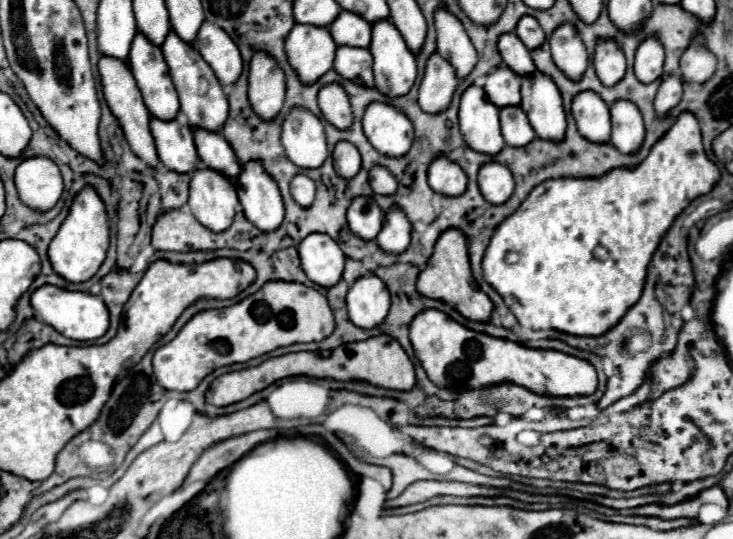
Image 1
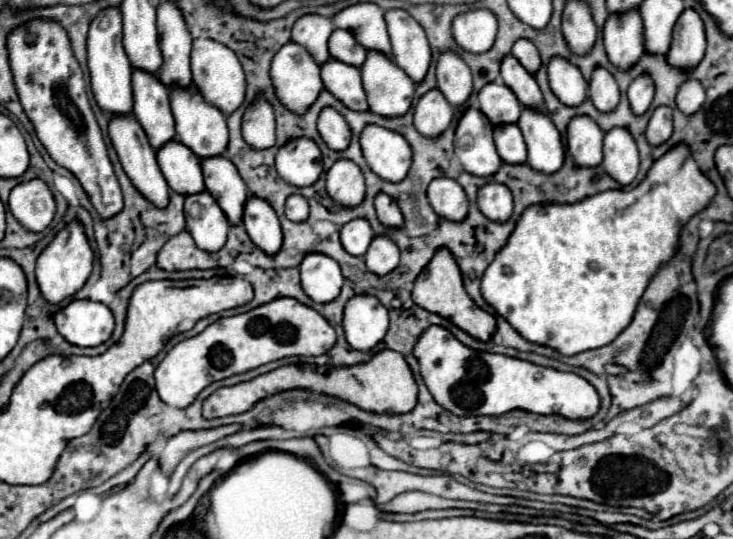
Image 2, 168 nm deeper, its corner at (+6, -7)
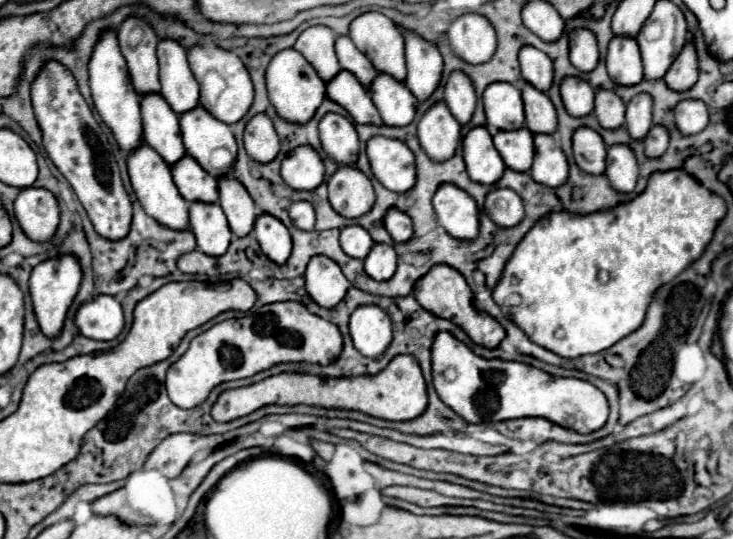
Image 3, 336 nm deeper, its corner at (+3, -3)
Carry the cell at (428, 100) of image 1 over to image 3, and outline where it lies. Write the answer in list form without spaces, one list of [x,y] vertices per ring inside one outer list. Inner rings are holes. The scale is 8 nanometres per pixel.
[[[435,102],[417,124],[417,138],[431,160],[447,160],[459,142],[461,124],[445,102]]]

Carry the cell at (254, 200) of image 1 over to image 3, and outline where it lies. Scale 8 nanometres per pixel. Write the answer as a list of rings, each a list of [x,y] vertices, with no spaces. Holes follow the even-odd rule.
[[[261,214],[255,220],[255,236],[267,258],[283,264],[291,254],[291,234],[281,220],[271,214]]]

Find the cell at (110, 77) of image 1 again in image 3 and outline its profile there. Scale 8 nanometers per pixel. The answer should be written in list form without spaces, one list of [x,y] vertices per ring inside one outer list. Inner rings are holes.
[[[141,142],[135,150],[127,156],[127,168],[131,176],[133,190],[137,194],[137,200],[141,200],[141,206],[149,216],[153,216],[159,224],[165,224],[167,228],[187,228],[189,226],[189,202],[183,200],[183,196],[177,192],[177,186],[173,184],[171,170],[167,162],[145,142]]]

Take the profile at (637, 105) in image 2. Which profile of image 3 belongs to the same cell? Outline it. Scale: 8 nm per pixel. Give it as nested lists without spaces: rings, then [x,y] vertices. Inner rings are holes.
[[[647,92],[633,96],[633,100],[627,104],[625,126],[633,138],[645,138],[645,134],[649,132],[649,128],[653,124],[651,110],[653,110],[653,98]]]

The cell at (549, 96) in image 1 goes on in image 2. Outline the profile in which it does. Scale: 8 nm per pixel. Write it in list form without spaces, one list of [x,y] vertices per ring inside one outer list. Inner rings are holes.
[[[524,108],[518,120],[528,146],[528,164],[536,172],[554,174],[564,164],[564,146],[552,120],[542,110]]]

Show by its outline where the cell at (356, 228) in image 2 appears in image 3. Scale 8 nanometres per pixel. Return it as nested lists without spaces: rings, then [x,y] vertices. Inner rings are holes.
[[[347,226],[341,230],[341,248],[345,250],[345,254],[363,260],[369,252],[369,248],[375,244],[373,238],[369,236],[369,232],[361,226]]]

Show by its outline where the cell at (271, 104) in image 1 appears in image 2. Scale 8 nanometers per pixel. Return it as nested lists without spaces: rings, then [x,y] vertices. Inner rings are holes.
[[[258,96],[252,106],[246,108],[242,118],[242,136],[250,148],[272,148],[274,138],[274,112],[272,106]]]

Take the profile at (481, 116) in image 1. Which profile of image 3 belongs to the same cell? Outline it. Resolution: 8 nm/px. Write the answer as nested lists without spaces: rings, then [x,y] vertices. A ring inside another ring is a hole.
[[[475,126],[463,138],[463,158],[467,174],[479,184],[495,184],[505,170],[505,162],[497,148],[493,148],[491,134],[485,126]]]

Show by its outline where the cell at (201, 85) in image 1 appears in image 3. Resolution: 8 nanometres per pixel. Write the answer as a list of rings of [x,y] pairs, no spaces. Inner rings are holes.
[[[195,106],[189,112],[179,116],[181,120],[181,136],[189,156],[193,156],[209,174],[221,176],[223,172],[215,170],[209,164],[211,152],[217,148],[227,148],[231,154],[237,154],[237,142],[229,128],[229,124],[217,120],[203,106]]]

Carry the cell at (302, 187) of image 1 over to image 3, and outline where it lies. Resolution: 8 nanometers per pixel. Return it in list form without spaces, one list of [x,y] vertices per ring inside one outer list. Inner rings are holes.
[[[305,200],[293,202],[289,208],[289,216],[291,216],[293,224],[301,230],[313,230],[313,226],[315,226],[315,210]]]

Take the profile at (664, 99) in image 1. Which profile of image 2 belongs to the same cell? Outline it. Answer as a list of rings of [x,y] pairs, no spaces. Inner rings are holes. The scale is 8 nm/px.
[[[660,106],[654,110],[648,128],[646,128],[646,140],[650,146],[664,144],[672,134],[672,110],[668,106]]]

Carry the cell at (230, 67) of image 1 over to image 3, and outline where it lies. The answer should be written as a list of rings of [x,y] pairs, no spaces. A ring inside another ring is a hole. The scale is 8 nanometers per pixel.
[[[201,44],[191,46],[187,50],[187,56],[189,56],[189,66],[191,66],[191,70],[193,70],[193,74],[195,74],[197,80],[203,80],[203,76],[209,70],[215,70],[227,82],[227,88],[219,94],[217,102],[211,108],[207,108],[207,110],[215,118],[219,118],[221,122],[227,122],[227,124],[233,124],[233,122],[241,120],[247,114],[247,110],[249,110],[251,102],[253,102],[253,84],[249,80],[249,72],[245,72],[245,66],[241,64],[239,56],[233,50],[223,50],[219,46],[201,46]]]

